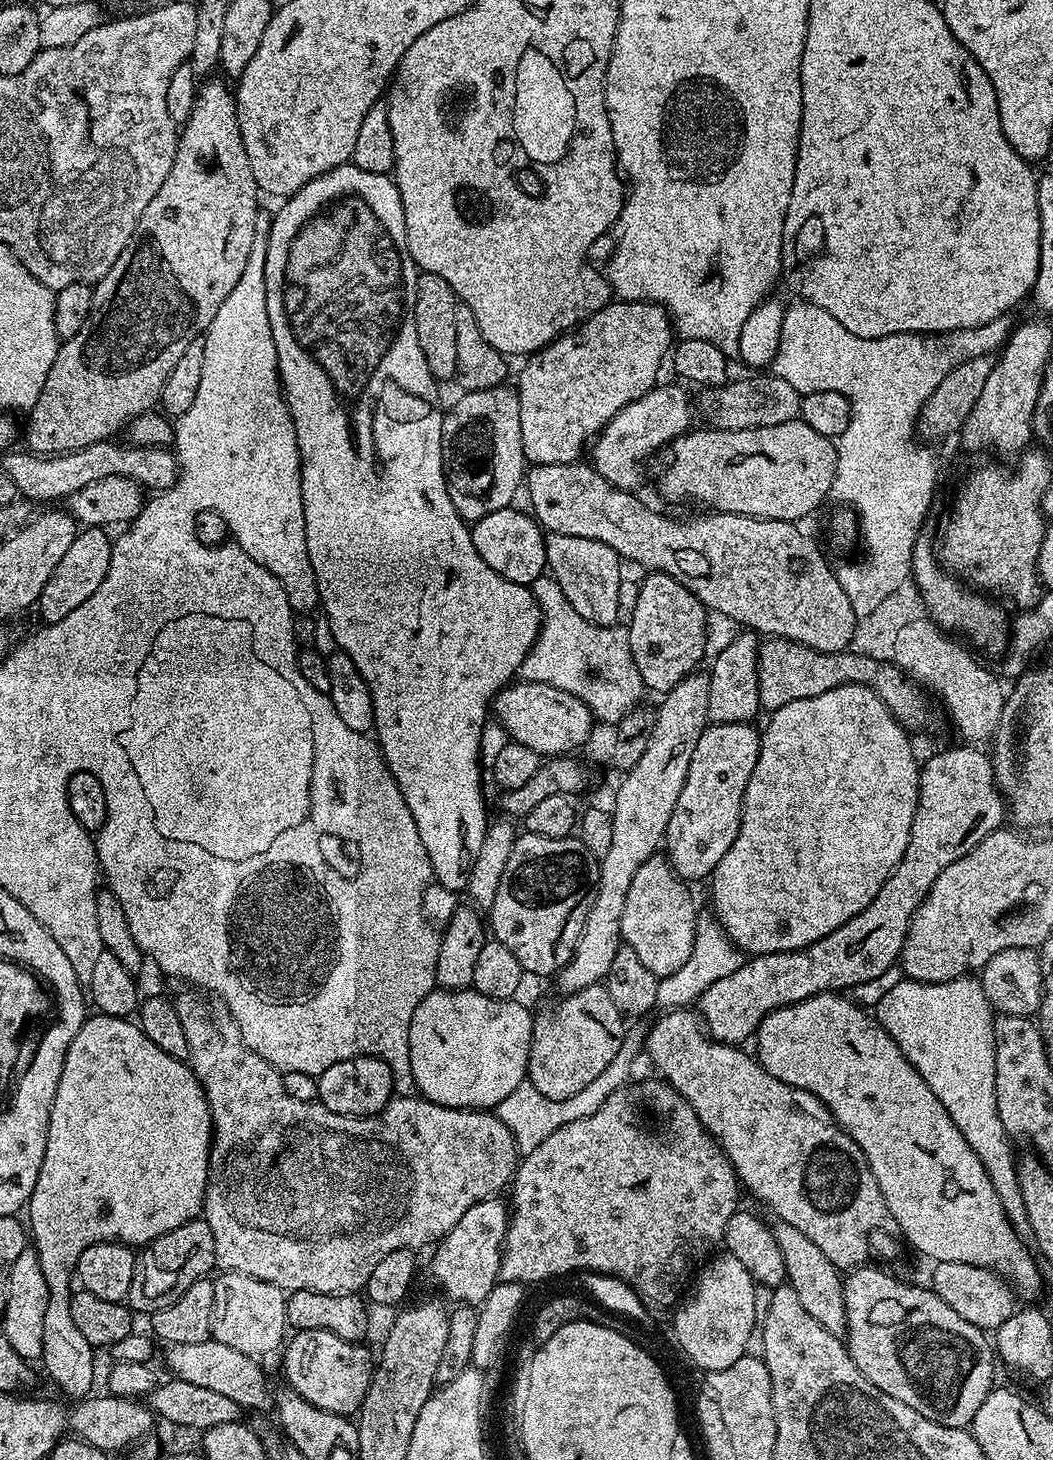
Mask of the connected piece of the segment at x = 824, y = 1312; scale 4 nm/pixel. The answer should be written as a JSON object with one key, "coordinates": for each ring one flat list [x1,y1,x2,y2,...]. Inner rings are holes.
{"coordinates":[[780,1224,775,1229,776,1241,782,1250,782,1262,786,1262,786,1274,789,1284,798,1293,798,1299,802,1301,802,1306,809,1312,816,1321,822,1322,830,1334,838,1337,845,1335,848,1322,846,1320,846,1306,844,1305,844,1280,841,1269,836,1267,806,1234,800,1230,794,1230,794,1226]]}

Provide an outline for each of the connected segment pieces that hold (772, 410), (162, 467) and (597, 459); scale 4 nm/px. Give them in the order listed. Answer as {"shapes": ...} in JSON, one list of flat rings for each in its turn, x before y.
{"shapes":[[[752,374,749,380,729,379,721,388,710,388,701,391,700,412,704,415,704,424,709,428,722,430,746,430,747,428,761,428,762,426,778,426,782,422,790,422,800,415,800,393,782,378,771,374]],[[99,440,85,448,59,454,37,454,31,450,7,453,4,472,17,488,19,495,29,502,36,500,60,500,73,496,82,486,94,482,94,478,126,476,136,481,141,488,159,494,175,482,177,464,175,455,168,448,138,448,116,444,112,440]],[[657,386,621,410,597,437,593,467,616,488,636,489,642,466,640,462,660,446,669,445,689,427,685,394,676,386]]]}

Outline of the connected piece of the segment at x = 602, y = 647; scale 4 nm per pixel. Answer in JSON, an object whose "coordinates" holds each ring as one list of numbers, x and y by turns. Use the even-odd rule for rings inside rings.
{"coordinates":[[551,575,539,576,530,585,535,600,538,601,541,612,541,625,536,641,528,652,520,667,519,675,523,681,533,684,554,685,556,689,574,694,592,712,597,721,605,720,609,726,619,724,625,714,633,711,640,692,645,691,642,678,638,674,638,666,634,666,634,658,630,654,630,642,627,631,620,626,599,628,591,624,578,610,574,610,566,600,561,587]]}

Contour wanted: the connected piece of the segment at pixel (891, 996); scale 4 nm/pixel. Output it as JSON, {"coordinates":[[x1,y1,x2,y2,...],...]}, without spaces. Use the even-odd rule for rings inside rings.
{"coordinates":[[967,975,941,984,923,984,917,980,905,978,898,982,898,986,894,986,894,990,887,992,875,1004,874,1018,881,1028,886,1030,886,1034,894,1038,898,1050,902,1050,902,1054,912,1063,914,1070,918,1070,926,1086,934,1090,938,1102,942,1102,954,1126,958,1126,966,1142,970,1142,974,1154,978,1154,1010,1222,1015,1226,1015,1232,1022,1240,1033,1241,1033,1227,1028,1221,1026,1206,1022,1202,1021,1186,1016,1174,1018,1164,1016,1157,1014,1158,1012,1154,1013,1141,1002,1126,1002,1118,998,1118,996,1091,994,1090,994,1054,996,1053,994,1009,992,1003,986,998,979,979]]}

